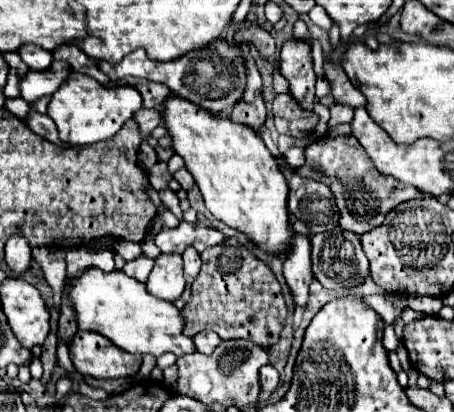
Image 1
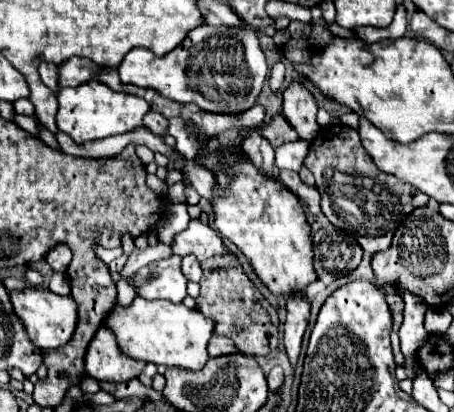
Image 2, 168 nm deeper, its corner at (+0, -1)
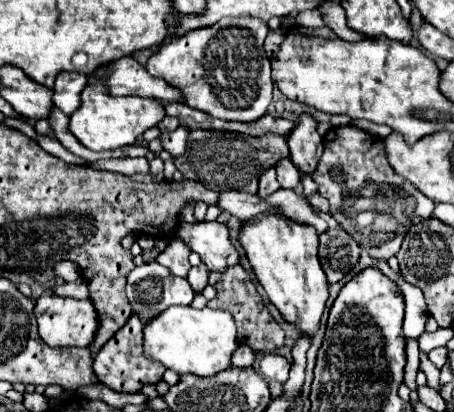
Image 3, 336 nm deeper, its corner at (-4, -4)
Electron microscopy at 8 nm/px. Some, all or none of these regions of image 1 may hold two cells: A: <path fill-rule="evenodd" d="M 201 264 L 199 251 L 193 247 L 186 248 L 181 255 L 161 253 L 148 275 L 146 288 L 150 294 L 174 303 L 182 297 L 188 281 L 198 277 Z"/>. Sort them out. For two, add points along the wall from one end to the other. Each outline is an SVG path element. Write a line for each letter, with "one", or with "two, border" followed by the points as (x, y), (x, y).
A: two, border (181, 255), (182, 269), (188, 280)

